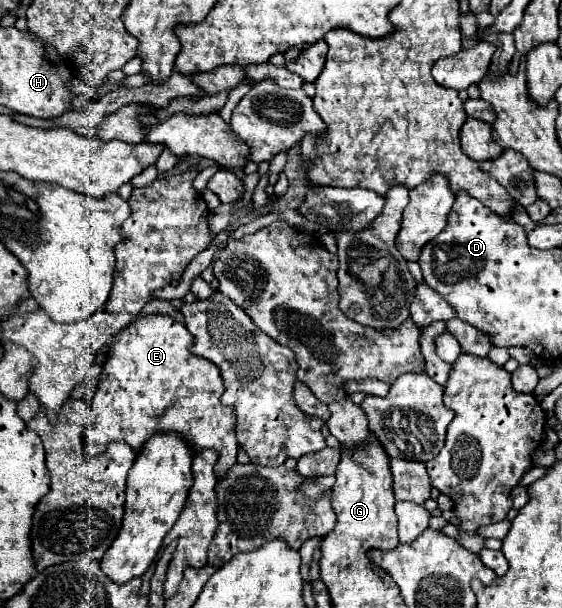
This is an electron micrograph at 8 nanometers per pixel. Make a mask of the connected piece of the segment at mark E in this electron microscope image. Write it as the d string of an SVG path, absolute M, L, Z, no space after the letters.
M160 314L140 316L136 322L132 322L112 338L110 356L100 374L100 384L94 394L94 400L91 403L83 401L75 405L78 406L76 410L82 410L80 414L74 414L74 422L82 426L82 446L84 438L86 456L96 458L106 452L106 446L110 442L118 440L132 446L134 452L140 452L142 446L150 440L150 436L162 432L178 432L190 444L194 454L208 448L220 452L220 458L216 462L216 478L222 480L226 476L226 472L236 464L236 456L240 452L240 444L234 430L234 408L220 404L220 396L224 394L224 382L218 374L218 368L212 362L206 362L204 358L192 358L192 340L194 338L190 338L190 332L184 324Z

